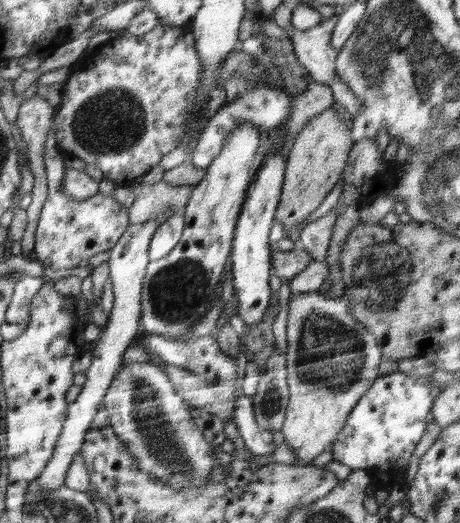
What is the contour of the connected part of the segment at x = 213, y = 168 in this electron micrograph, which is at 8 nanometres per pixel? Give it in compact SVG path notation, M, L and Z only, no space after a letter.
M241 124L231 132L221 154L205 168L205 178L193 187L187 206L181 211L185 226L179 243L164 258L147 265L140 294L141 332L179 339L212 308L230 265L234 230L246 197L249 170L259 150L259 138L255 126Z

